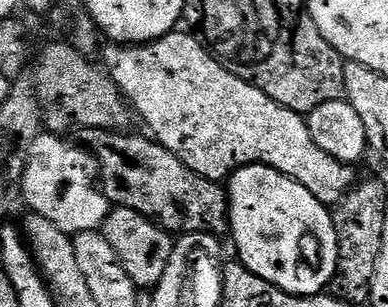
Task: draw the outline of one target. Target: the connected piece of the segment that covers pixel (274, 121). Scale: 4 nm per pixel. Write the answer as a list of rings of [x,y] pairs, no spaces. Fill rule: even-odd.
[[[172,31],[145,45],[111,43],[101,53],[102,68],[127,98],[138,120],[140,117],[147,124],[146,132],[170,153],[177,155],[185,167],[210,181],[222,182],[230,178],[236,169],[244,169],[247,165],[268,165],[270,169],[276,169],[281,175],[301,183],[301,187],[305,187],[309,195],[313,195],[322,205],[338,205],[351,186],[356,184],[356,170],[344,161],[333,159],[333,155],[321,151],[321,147],[313,143],[304,114],[281,107],[281,103],[269,99],[265,91],[230,73],[201,44],[198,37],[187,31],[179,32]]]

